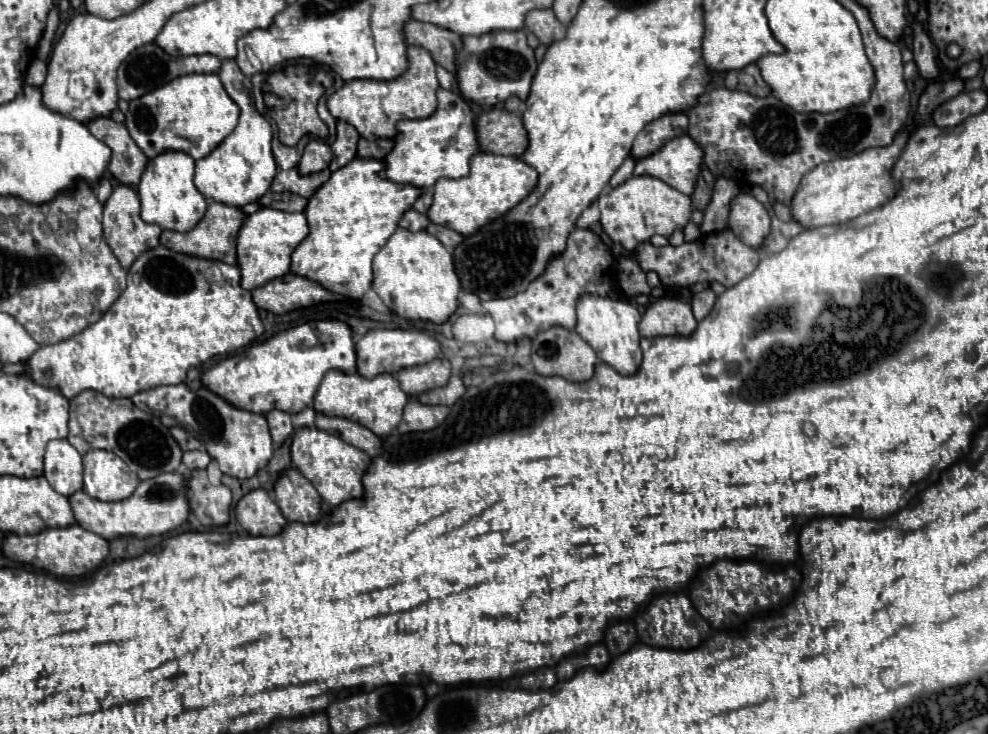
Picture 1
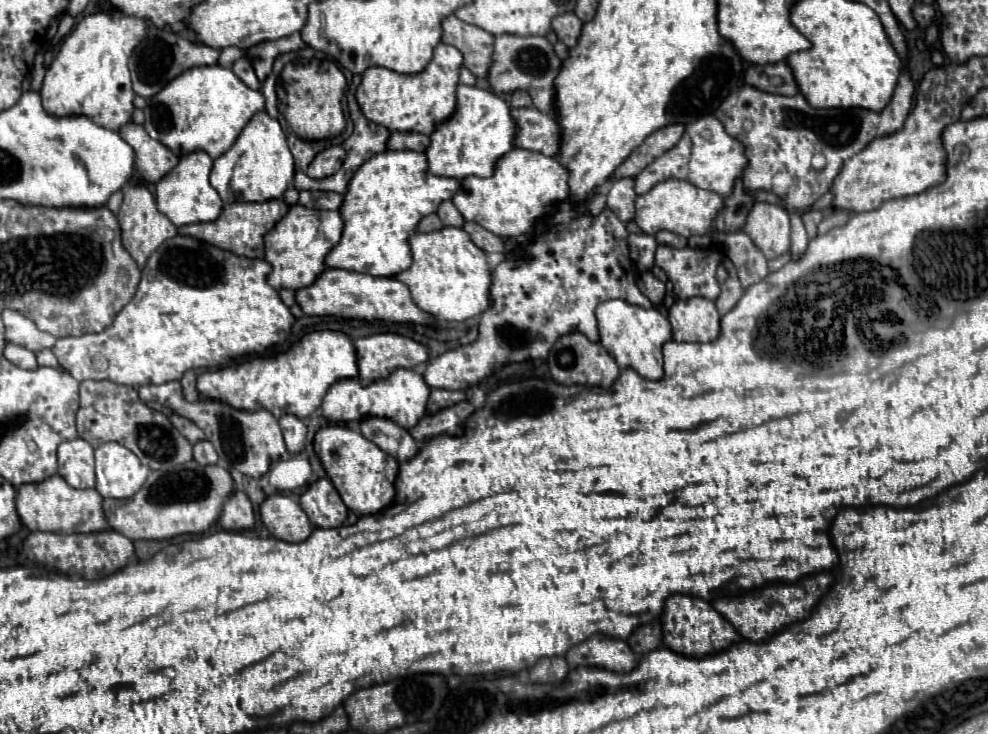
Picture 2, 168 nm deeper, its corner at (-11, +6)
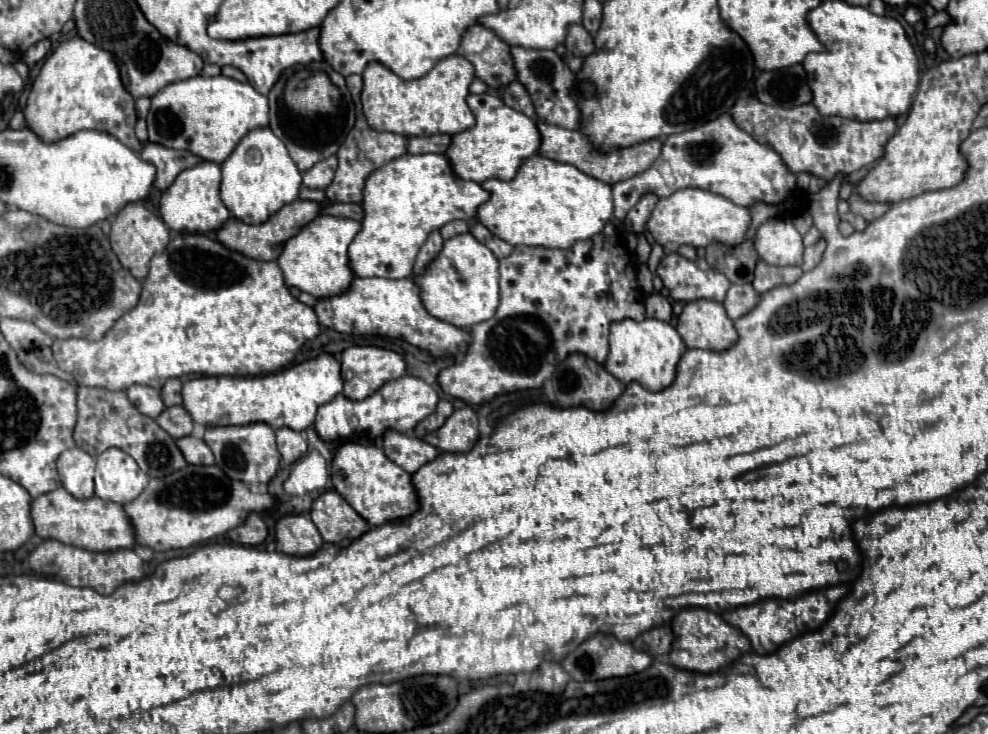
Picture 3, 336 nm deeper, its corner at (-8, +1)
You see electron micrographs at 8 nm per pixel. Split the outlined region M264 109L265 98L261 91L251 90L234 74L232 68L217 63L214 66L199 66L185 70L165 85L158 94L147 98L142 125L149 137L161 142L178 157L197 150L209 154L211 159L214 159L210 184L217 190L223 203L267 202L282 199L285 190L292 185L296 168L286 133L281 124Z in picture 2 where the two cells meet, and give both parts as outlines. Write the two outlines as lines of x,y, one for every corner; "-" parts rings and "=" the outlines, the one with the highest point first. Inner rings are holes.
217,63
185,70
158,94
147,98
142,125
149,137
178,157
202,150
216,159
231,148
256,112
264,109
265,98
261,91
251,90
232,68
=
260,111
249,120
231,148
214,159
210,184
223,203
267,202
282,199
285,190
292,185
295,171
293,155
281,124
267,112

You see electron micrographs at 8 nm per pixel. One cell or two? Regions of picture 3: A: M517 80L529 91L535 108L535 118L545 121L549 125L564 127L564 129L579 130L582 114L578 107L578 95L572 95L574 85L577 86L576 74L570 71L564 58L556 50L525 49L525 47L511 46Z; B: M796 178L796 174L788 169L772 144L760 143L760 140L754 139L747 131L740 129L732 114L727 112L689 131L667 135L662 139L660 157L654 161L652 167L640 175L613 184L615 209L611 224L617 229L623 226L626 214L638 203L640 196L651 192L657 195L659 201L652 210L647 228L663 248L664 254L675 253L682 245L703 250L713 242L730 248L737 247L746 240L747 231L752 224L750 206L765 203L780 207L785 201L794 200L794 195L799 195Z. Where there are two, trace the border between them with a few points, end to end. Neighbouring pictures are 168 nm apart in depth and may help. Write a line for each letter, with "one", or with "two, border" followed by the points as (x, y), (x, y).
A: one
B: two, border (659, 198), (681, 188), (696, 187), (722, 194), (737, 204), (748, 208)

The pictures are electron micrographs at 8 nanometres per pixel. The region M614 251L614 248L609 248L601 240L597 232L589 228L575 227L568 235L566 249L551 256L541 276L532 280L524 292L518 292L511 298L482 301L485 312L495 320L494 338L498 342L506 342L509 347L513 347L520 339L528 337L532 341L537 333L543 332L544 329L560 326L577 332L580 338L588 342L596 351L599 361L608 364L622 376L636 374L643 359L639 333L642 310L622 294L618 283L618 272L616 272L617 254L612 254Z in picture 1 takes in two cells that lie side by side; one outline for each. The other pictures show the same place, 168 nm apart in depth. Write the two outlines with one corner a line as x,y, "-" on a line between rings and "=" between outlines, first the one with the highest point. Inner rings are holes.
575,227
568,235
566,249
551,256
541,276
532,280
524,292
518,292
511,298
482,301
485,312
495,320
494,338
513,347
520,339
528,337
532,341
537,333
553,326
575,331
576,306
578,299
583,296
602,296
630,302
619,287
617,254
612,254
614,251
601,240
597,232
=
583,296
576,306
577,323
575,332
596,351
602,361
622,376
636,374
640,369
643,352
640,347
639,323
642,310
632,302
602,296

